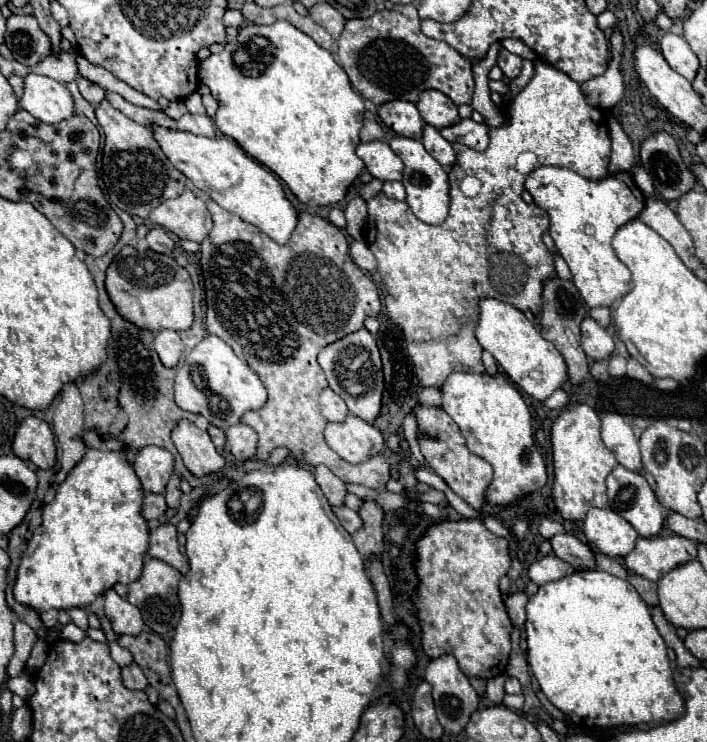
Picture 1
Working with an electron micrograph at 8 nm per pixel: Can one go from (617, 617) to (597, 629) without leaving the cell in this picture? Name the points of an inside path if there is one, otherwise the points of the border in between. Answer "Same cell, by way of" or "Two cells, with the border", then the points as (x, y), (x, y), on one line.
Same cell, by way of (607, 622)

